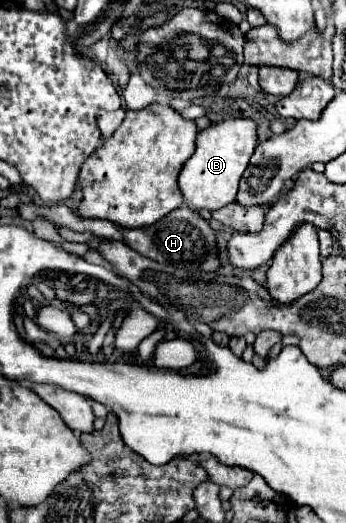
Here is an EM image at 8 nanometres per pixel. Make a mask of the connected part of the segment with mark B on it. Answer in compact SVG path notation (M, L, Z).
M247 118L223 120L197 134L197 148L183 164L179 174L179 190L191 210L215 212L229 202L235 202L239 180L257 146L257 124Z

